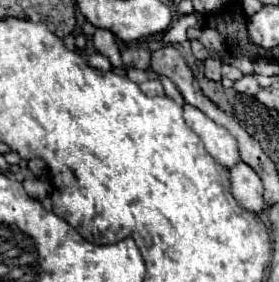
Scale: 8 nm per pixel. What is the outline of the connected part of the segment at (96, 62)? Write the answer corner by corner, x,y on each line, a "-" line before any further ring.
98,52
94,53
94,55
90,55
90,57
86,57
86,61
88,61
94,69
98,69
102,72
110,71
113,68
109,60

